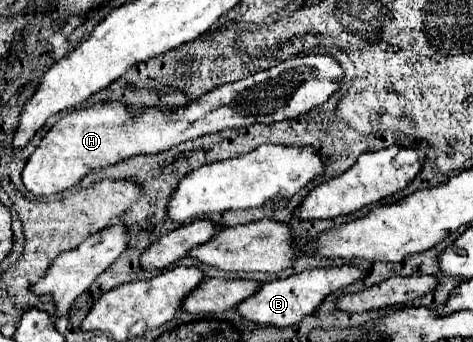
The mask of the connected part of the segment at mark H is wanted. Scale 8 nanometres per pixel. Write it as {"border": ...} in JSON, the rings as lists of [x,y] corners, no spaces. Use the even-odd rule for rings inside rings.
{"border":[[[310,54],[280,62],[278,66],[256,72],[244,80],[222,84],[176,112],[146,108],[138,116],[132,116],[122,102],[100,102],[92,108],[62,116],[44,134],[40,146],[28,158],[22,180],[34,196],[50,196],[76,186],[92,170],[100,170],[136,154],[164,152],[180,142],[226,128],[242,128],[256,122],[274,124],[296,118],[328,102],[328,98],[340,90],[342,80],[342,66],[332,54]]]}

